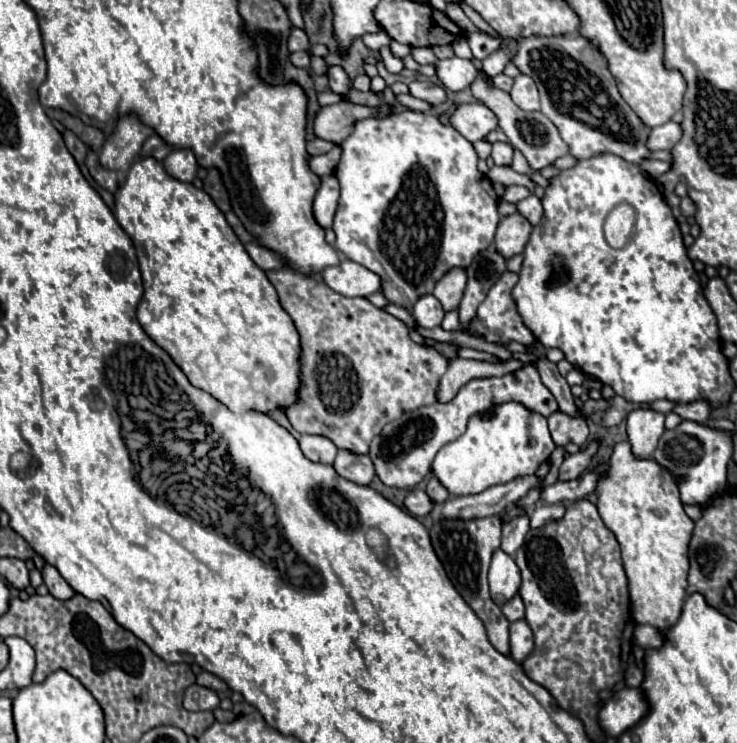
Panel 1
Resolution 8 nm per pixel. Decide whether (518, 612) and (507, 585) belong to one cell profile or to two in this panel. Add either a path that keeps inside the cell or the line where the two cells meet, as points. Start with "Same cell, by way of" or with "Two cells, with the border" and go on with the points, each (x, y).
Two cells, with the border (501, 607), (506, 602), (508, 602), (510, 598), (513, 598), (517, 593), (519, 593)

